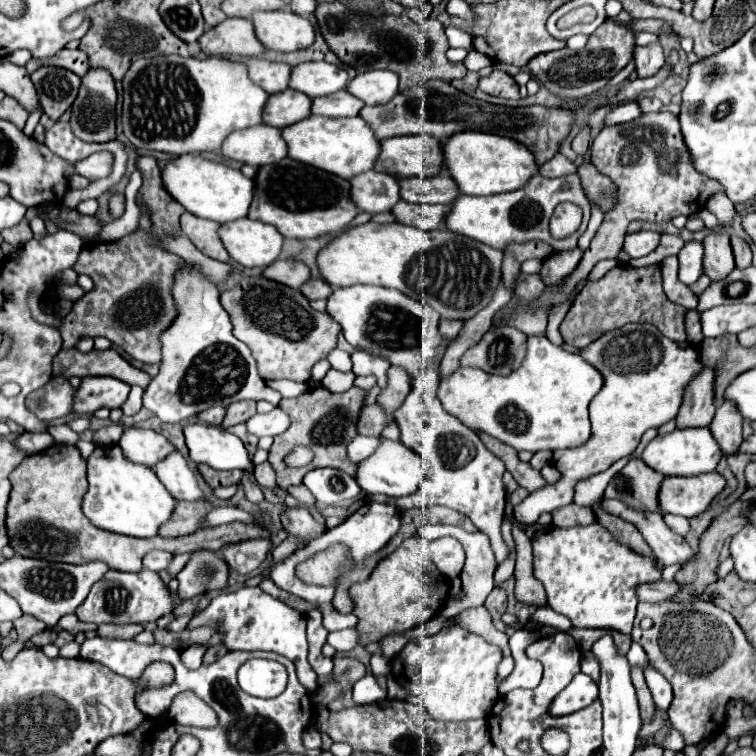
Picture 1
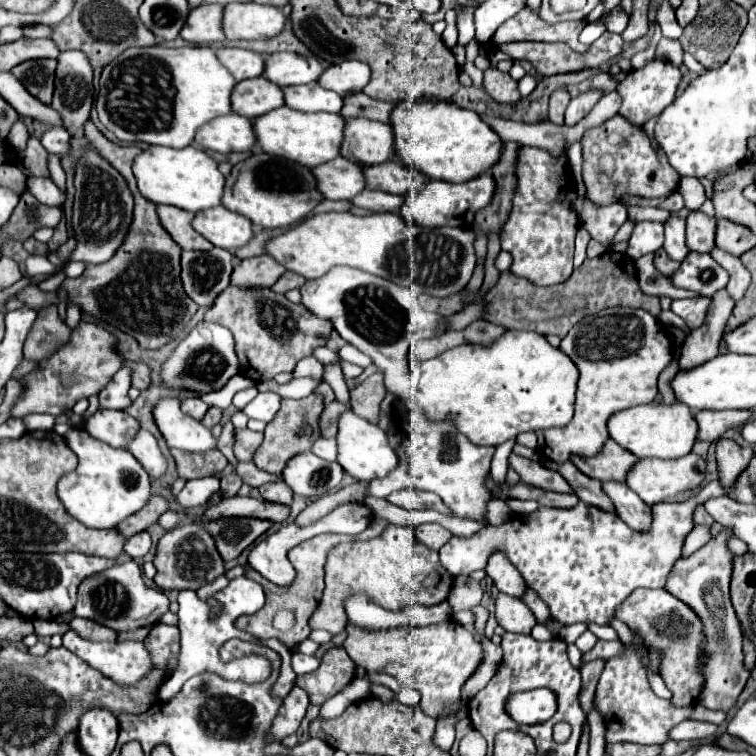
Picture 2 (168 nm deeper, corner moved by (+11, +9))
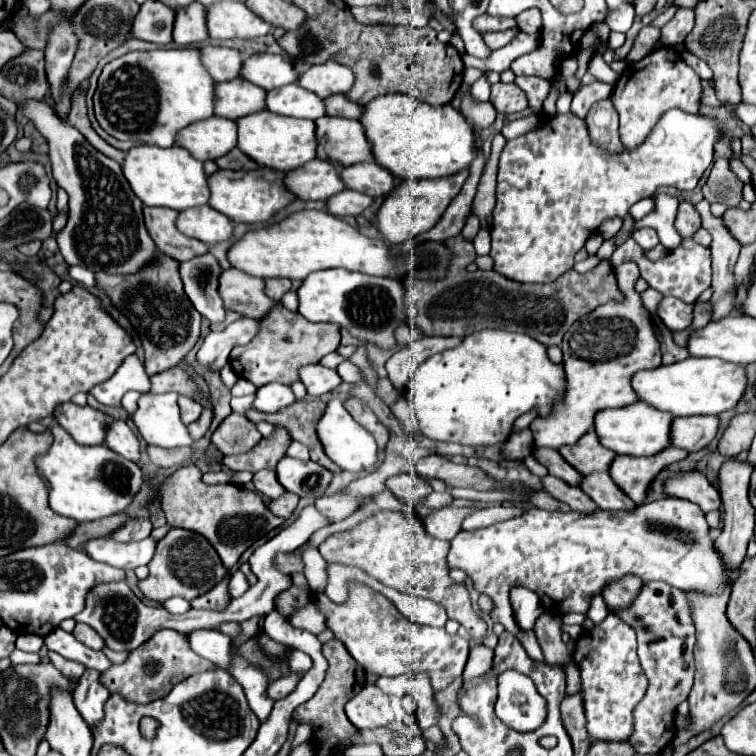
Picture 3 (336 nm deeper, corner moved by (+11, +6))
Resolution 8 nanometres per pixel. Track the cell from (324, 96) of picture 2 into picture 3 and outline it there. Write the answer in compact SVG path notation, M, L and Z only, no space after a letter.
M289 84L267 92L267 110L293 118L315 120L327 114L325 100L317 94L301 88L299 84Z

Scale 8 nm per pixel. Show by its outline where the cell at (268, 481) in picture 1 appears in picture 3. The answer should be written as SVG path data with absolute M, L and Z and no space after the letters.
M231 414L227 416L215 434L211 436L211 442L225 454L245 454L249 452L257 442L261 440L261 434L257 432L255 424L241 416L241 414Z

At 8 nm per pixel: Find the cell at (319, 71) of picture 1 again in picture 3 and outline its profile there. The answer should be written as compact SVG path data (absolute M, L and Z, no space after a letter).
M253 54L245 60L245 70L241 70L241 76L265 90L273 90L299 82L301 72L295 68L295 62L287 56Z

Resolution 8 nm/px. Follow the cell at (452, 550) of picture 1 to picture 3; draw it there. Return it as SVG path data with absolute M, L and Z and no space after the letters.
M469 506L469 508L443 508L437 510L433 514L429 514L429 518L423 520L427 534L431 534L433 538L439 540L453 540L457 536L457 532L461 530L461 522L473 514L475 510L479 510L477 506Z

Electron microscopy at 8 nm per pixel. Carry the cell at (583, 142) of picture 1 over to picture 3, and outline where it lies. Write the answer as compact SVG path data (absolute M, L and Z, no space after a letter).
M593 82L589 86L581 86L575 94L573 94L573 102L571 102L571 112L579 118L585 118L589 108L599 102L605 100L607 96L613 94L613 86L605 84L605 82Z

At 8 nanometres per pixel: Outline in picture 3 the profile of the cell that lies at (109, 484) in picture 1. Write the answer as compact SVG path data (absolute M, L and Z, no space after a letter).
M59 424L51 428L55 442L47 454L37 458L37 468L49 488L49 506L77 522L91 522L123 512L143 486L141 468L117 452L101 446L81 446Z

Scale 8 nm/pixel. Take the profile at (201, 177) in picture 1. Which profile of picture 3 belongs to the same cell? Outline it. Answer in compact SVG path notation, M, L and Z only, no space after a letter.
M149 144L135 146L125 156L123 174L145 206L175 208L181 212L187 208L209 204L209 182L203 170L203 162L193 158L181 146L171 148L159 148Z

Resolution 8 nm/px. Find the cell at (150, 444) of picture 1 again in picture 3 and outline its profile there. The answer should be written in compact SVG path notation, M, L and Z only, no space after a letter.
M65 402L57 406L55 420L83 446L97 446L105 442L105 430L113 424L113 416L91 406L77 406Z

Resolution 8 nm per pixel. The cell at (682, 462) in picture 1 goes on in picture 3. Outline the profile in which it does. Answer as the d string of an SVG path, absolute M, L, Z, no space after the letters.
M637 402L635 406L615 408L615 410L601 410L595 416L595 432L601 438L601 444L615 454L627 456L655 456L661 450L673 446L671 444L671 424L673 414L657 410L647 402Z

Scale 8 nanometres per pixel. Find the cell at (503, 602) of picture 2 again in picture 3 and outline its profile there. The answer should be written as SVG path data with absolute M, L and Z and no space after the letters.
M683 498L647 502L637 506L633 514L609 514L605 510L579 514L573 510L547 512L531 508L519 518L489 528L459 532L451 540L447 566L451 570L465 570L475 588L493 600L491 620L503 624L507 632L517 636L533 660L543 660L535 634L525 634L515 622L509 602L511 586L523 584L537 592L545 612L551 614L587 614L591 598L625 576L637 576L643 582L661 580L679 590L719 592L725 582L737 580L739 570L727 572L723 568L721 556L713 550L707 530L709 526L701 508Z

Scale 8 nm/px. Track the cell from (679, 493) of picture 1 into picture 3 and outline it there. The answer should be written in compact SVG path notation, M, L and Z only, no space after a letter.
M671 446L669 450L663 450L661 454L655 454L653 458L633 458L633 456L625 458L625 456L617 456L613 460L613 466L611 466L609 474L615 480L615 484L635 504L641 504L641 502L645 502L649 486L655 480L655 476L663 468L685 460L687 456L689 456L687 450L675 448L675 446Z

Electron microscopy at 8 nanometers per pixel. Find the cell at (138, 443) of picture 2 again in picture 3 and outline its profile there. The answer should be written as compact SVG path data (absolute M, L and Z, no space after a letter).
M117 420L115 426L111 426L107 430L107 442L105 444L111 450L115 450L117 454L121 454L123 458L139 464L139 460L141 460L141 442L139 442L139 436L123 420Z

